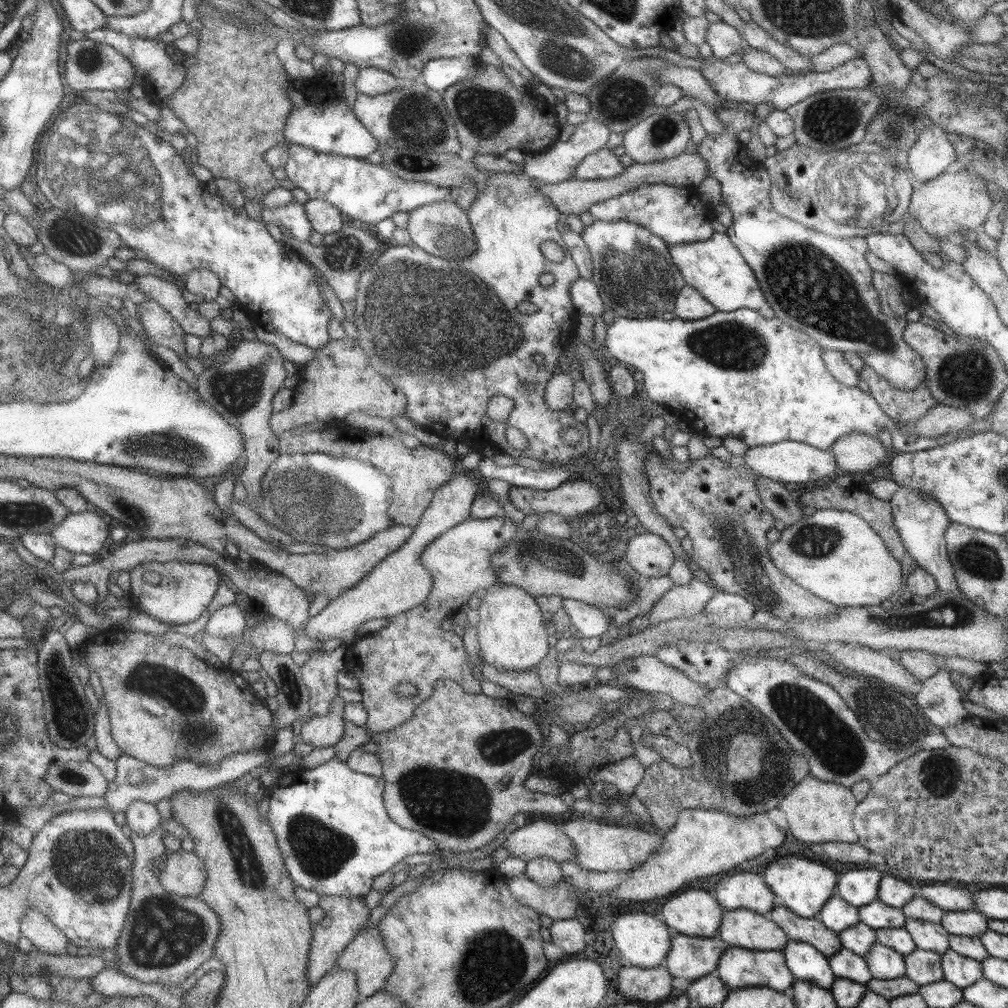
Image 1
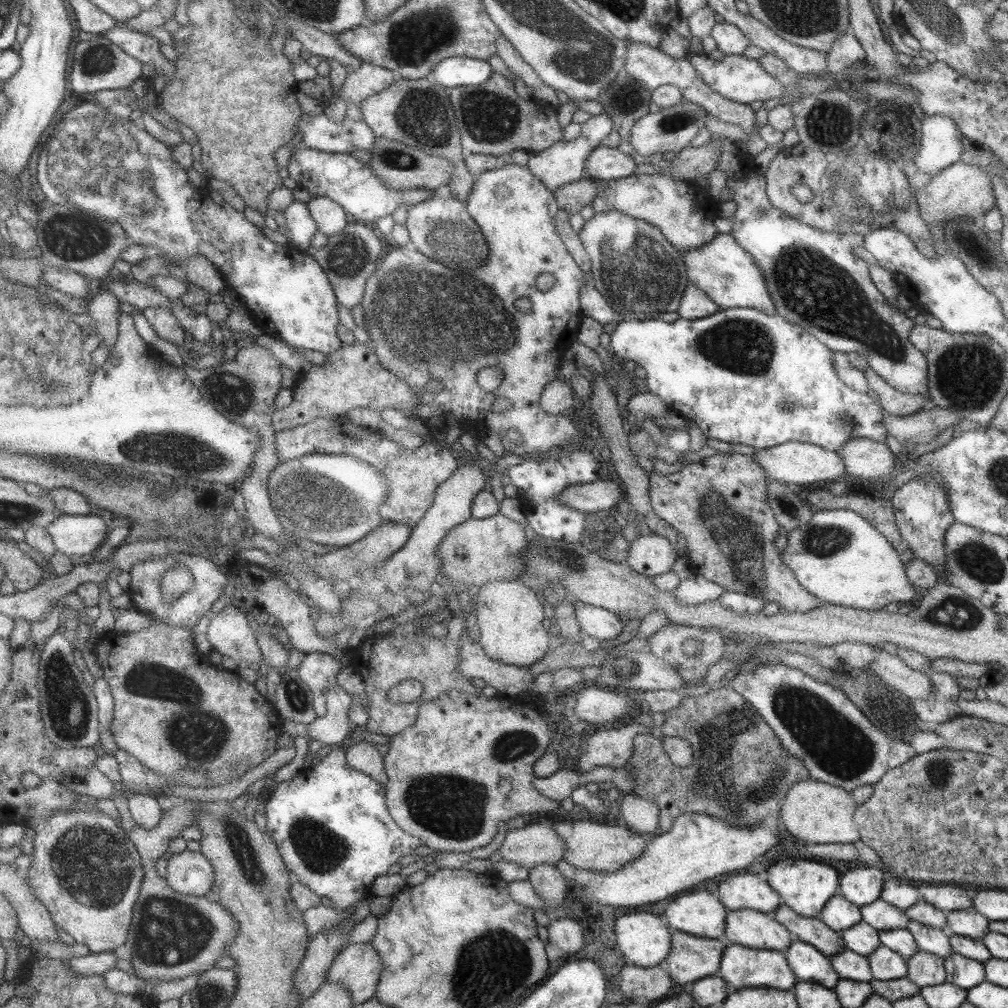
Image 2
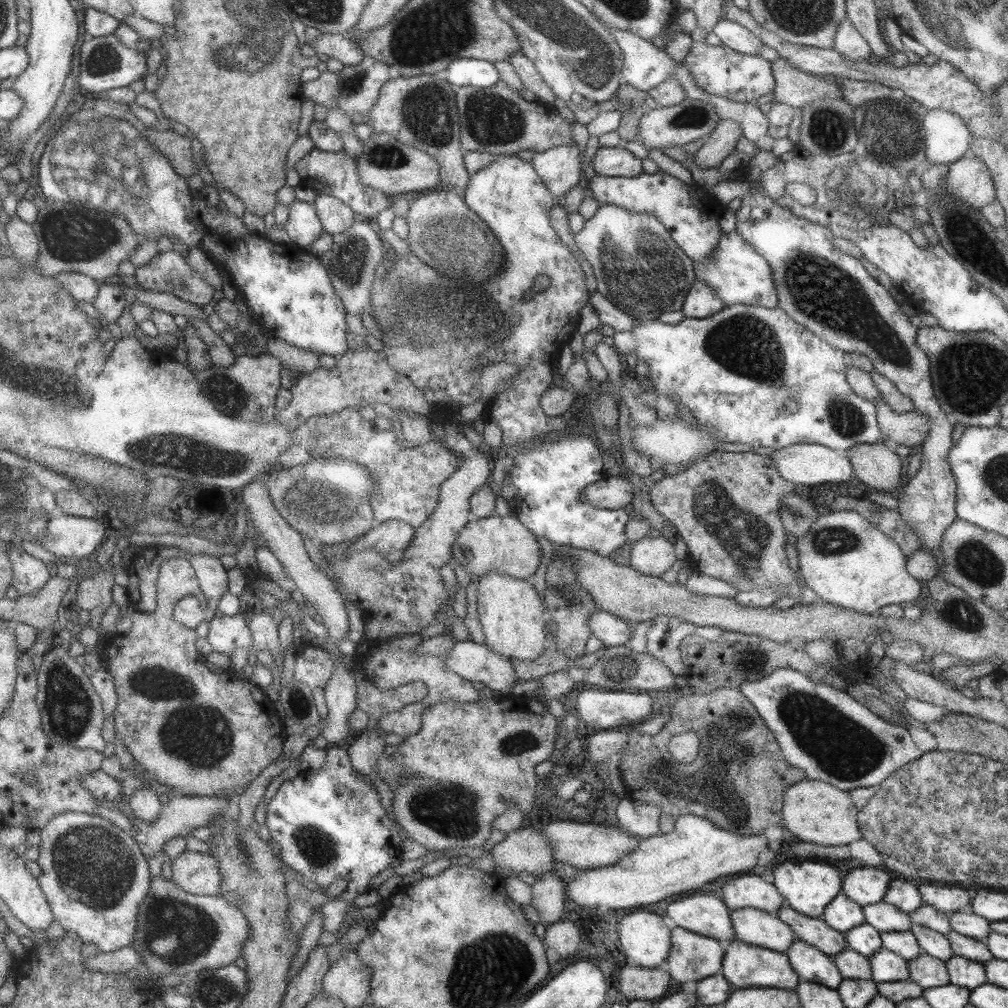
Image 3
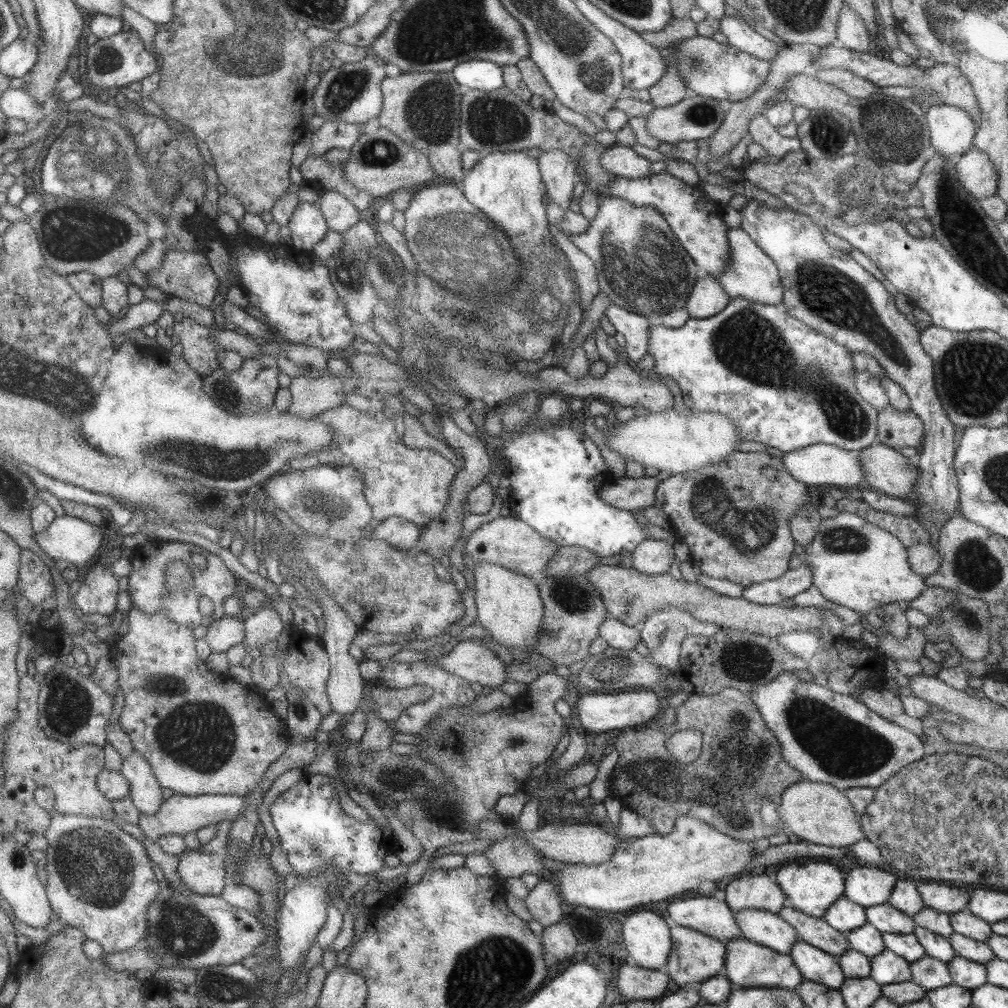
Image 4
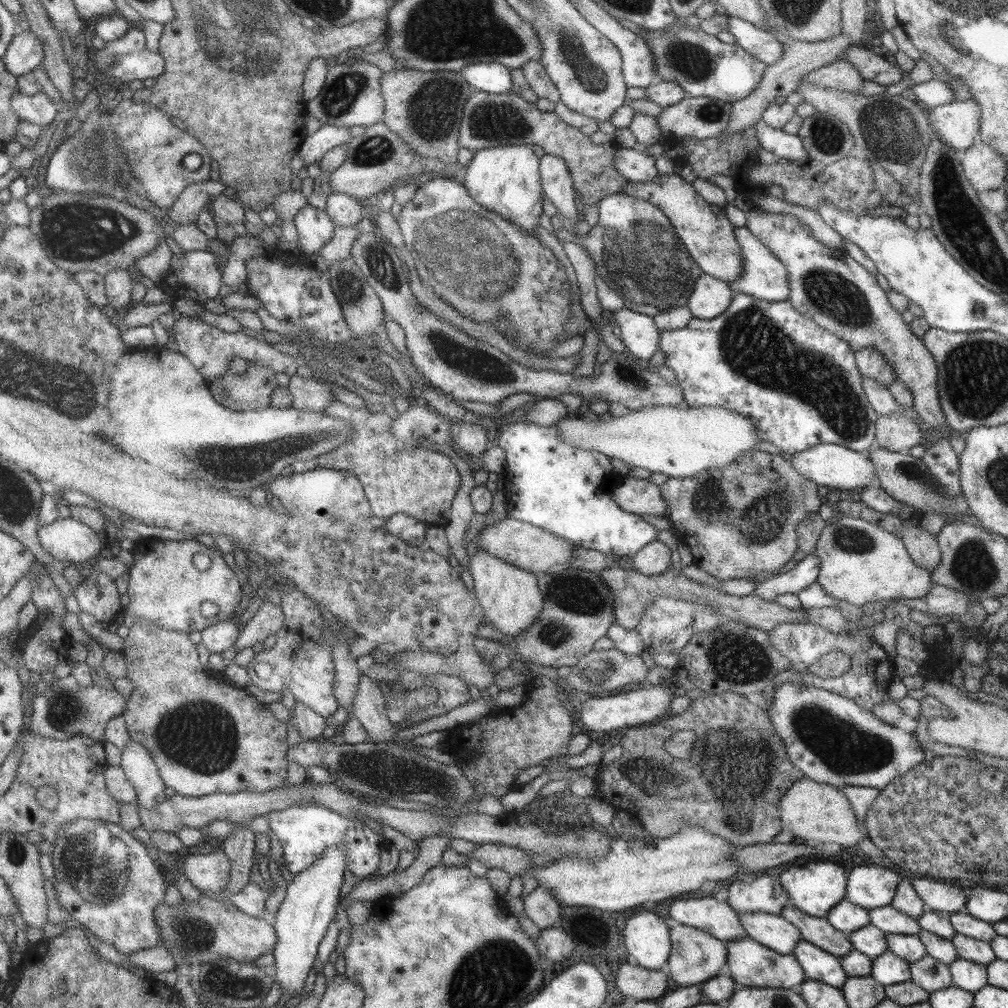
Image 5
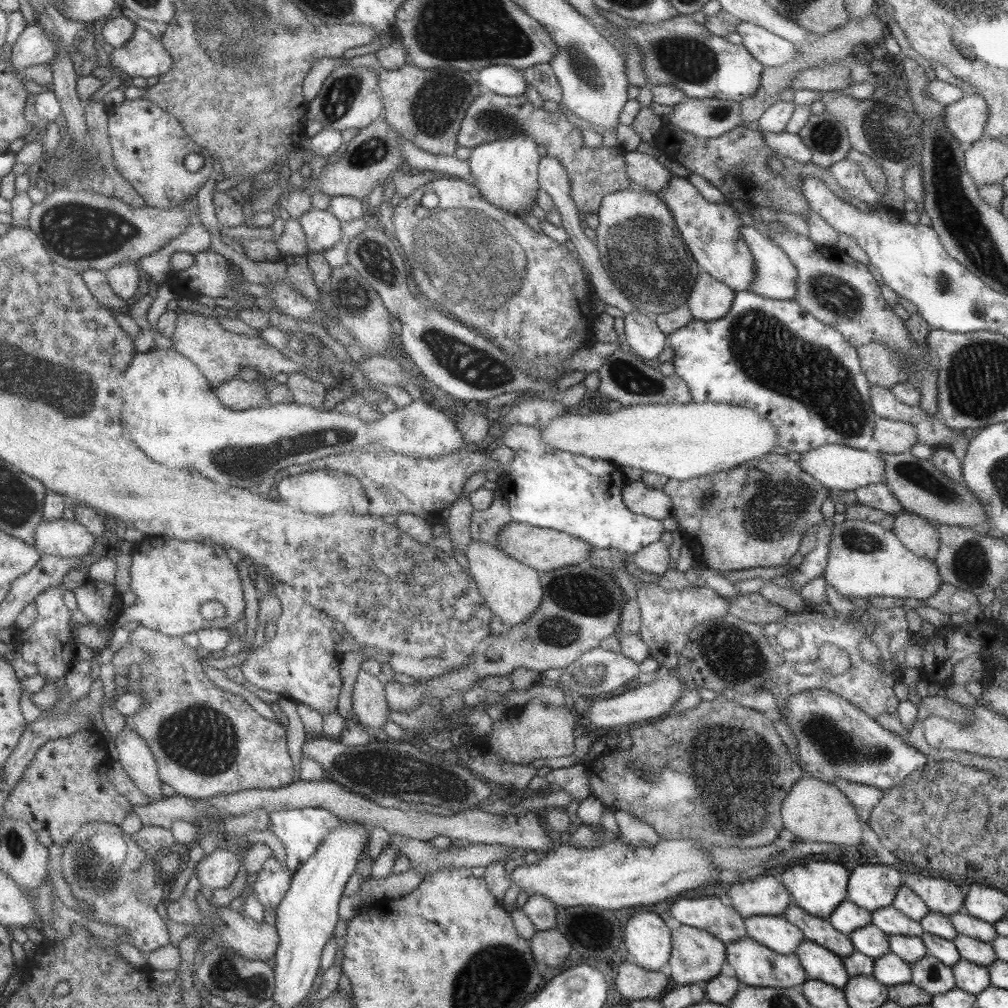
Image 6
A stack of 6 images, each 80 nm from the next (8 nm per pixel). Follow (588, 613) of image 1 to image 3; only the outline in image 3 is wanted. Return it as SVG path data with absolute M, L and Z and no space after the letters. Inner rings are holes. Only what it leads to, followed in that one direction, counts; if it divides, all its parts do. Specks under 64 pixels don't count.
M595 609L591 613L587 620L587 627L591 631L591 636L598 638L607 647L624 645L624 642L633 634L634 629L621 618L601 609Z

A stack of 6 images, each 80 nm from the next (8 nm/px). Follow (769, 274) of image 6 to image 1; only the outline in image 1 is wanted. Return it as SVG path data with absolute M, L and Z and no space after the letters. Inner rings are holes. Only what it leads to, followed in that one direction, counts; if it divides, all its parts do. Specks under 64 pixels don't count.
M714 232L706 241L685 244L666 243L667 252L679 269L685 283L713 305L716 311L731 312L737 309L757 311L763 318L773 318L773 309L763 298L755 280L752 268L743 260L729 237L723 232Z

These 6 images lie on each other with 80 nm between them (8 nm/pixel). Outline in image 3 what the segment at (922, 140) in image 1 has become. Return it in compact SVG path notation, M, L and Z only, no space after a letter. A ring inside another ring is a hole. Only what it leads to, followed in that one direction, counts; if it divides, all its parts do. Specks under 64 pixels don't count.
M945 110L922 111L925 161L929 165L951 164L969 150L972 140L961 118Z

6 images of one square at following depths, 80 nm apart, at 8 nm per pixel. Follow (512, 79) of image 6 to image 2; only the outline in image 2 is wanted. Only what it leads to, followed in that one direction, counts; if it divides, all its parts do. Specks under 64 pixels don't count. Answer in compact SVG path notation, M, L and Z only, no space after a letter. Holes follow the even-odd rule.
M454 56L433 65L427 78L449 90L457 86L479 86L491 78L491 71L486 60Z

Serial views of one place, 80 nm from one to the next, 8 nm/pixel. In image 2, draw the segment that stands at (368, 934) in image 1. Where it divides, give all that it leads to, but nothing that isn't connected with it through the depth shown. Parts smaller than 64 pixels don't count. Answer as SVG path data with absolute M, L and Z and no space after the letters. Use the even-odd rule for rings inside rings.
M368 942L345 944L335 955L327 981L335 981L350 992L353 1004L362 1004L376 996L382 960Z

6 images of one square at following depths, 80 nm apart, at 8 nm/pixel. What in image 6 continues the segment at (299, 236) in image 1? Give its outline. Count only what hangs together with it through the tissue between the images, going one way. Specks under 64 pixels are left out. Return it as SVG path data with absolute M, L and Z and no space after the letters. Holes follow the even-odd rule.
M313 207L299 216L308 252L321 252L339 241L343 224L327 210Z

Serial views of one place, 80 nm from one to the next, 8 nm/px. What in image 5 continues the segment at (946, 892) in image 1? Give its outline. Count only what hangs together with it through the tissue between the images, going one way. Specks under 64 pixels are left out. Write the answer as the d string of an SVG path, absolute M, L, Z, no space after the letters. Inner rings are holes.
M915 878L911 882L926 909L946 913L964 911L967 896L957 886L945 882L933 882L925 878Z

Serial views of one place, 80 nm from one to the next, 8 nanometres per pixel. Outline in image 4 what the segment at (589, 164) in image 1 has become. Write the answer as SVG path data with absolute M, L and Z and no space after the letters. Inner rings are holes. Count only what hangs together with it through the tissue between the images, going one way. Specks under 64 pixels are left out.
M615 144L607 148L599 158L601 169L605 169L617 177L630 179L647 176L651 173L650 164L647 159L638 156L630 147Z

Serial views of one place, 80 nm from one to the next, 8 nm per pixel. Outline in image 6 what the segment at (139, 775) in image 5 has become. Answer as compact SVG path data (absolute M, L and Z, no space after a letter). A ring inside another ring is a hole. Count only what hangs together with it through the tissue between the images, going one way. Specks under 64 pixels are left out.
M124 727L112 740L118 752L118 763L123 767L133 784L155 802L163 797L157 763L146 742Z

